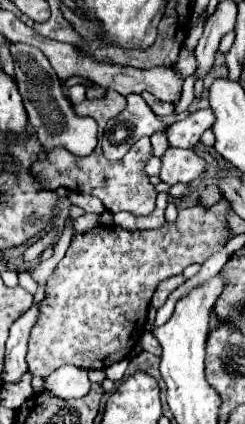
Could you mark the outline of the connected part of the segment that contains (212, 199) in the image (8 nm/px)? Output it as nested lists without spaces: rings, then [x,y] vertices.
[[[206,186],[206,190],[198,196],[198,202],[200,202],[200,206],[210,208],[210,206],[218,204],[222,198],[224,198],[224,196],[222,196],[222,192],[220,192],[218,186]]]

